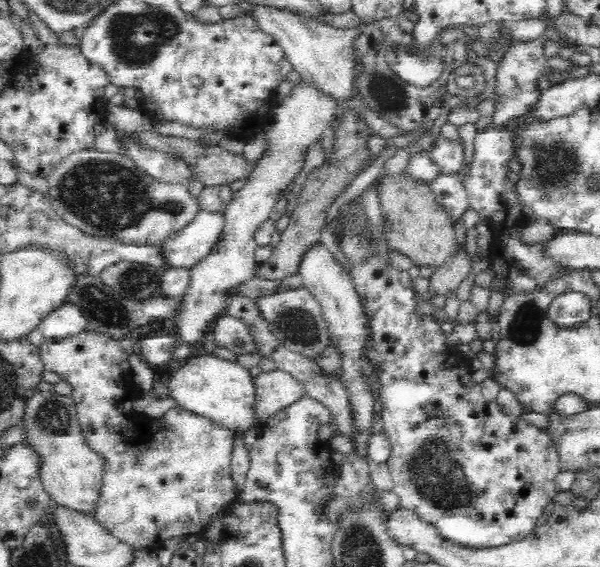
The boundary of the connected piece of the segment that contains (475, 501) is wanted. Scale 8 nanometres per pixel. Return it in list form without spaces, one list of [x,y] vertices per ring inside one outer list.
[[[358,221],[358,223],[348,224],[348,229],[342,235],[342,243],[339,243],[339,248],[342,254],[349,260],[349,263],[351,263],[350,275],[360,301],[363,303],[363,308],[368,318],[369,332],[371,333],[372,340],[374,340],[372,341],[370,351],[366,353],[366,356],[368,356],[367,363],[368,365],[381,363],[381,366],[377,369],[379,371],[377,407],[380,411],[379,420],[383,423],[382,432],[388,436],[390,445],[392,446],[392,453],[388,461],[385,462],[389,467],[389,472],[393,479],[392,492],[399,498],[397,507],[414,512],[424,523],[434,526],[438,535],[442,536],[442,538],[470,549],[488,549],[526,539],[526,536],[536,529],[538,517],[546,514],[544,507],[553,500],[554,495],[557,495],[555,491],[555,477],[562,469],[555,443],[546,431],[534,427],[528,418],[505,414],[496,402],[484,400],[481,384],[476,383],[472,379],[470,361],[458,352],[457,347],[450,347],[445,343],[448,333],[445,333],[440,328],[439,322],[436,319],[432,319],[432,316],[420,319],[418,314],[414,314],[416,288],[415,282],[409,276],[409,272],[391,269],[380,258],[373,257],[369,251],[364,251],[366,247],[374,247],[367,246],[367,243],[362,243],[361,245],[361,235],[359,234],[364,223],[365,221]]]

